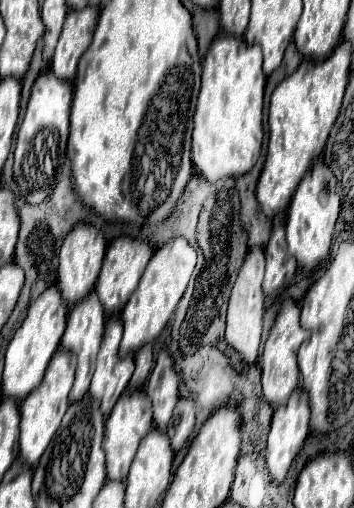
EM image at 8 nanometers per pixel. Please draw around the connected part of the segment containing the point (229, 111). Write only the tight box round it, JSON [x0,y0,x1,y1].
[192,34,264,182]

